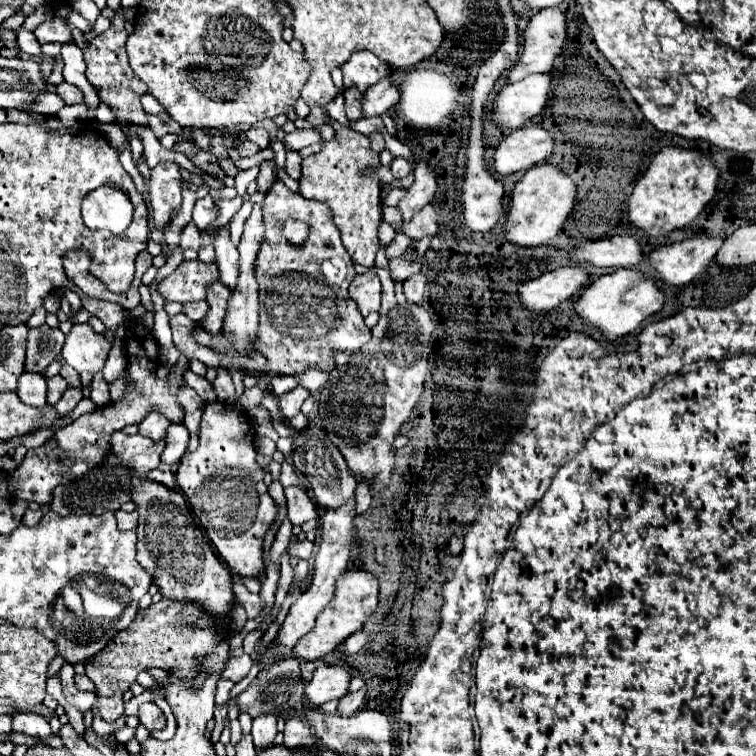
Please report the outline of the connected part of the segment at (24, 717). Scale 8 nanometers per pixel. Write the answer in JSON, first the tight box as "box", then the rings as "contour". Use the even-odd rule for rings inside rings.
{"box":[12,712,52,738],"contour":[[[32,712],[12,714],[12,730],[26,736],[38,736],[38,738],[48,738],[52,734],[48,720]]]}

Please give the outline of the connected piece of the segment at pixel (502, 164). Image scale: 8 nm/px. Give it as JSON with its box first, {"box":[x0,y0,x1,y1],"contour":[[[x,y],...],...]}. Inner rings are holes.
{"box":[490,124,554,176],"contour":[[[530,124],[510,132],[494,148],[494,160],[490,168],[500,176],[508,176],[544,162],[552,150],[554,140],[550,138],[550,132],[538,124]]]}

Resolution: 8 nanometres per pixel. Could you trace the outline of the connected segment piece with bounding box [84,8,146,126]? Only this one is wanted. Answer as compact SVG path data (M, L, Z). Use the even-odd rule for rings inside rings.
M118 8L112 24L106 32L96 34L86 50L84 50L84 62L86 62L86 78L90 80L90 84L94 84L96 88L100 88L100 100L110 104L114 116L120 118L128 118L140 126L146 124L146 112L140 104L140 96L146 94L146 84L132 72L130 64L128 64L128 56L126 56L126 41L128 33L125 29L124 10Z

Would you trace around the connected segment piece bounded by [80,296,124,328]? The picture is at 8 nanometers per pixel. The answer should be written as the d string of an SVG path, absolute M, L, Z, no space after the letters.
M88 296L80 298L82 300L82 306L96 318L100 318L104 322L106 328L112 328L112 326L120 326L124 322L124 308L120 308L120 304L114 304L114 302L104 302L104 300L90 300Z

